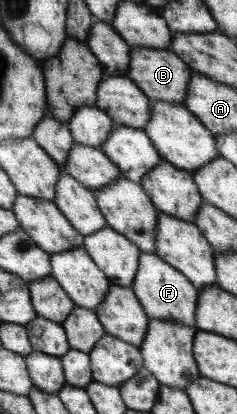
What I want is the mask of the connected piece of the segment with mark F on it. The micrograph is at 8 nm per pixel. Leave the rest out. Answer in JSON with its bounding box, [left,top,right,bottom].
[131,252,199,328]

